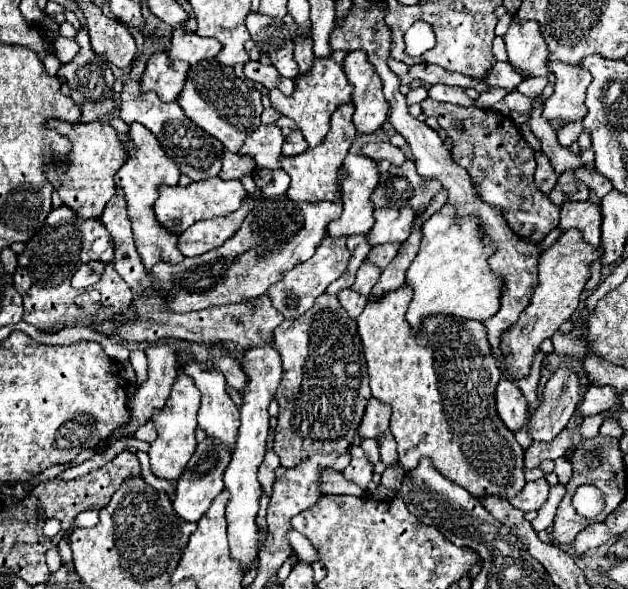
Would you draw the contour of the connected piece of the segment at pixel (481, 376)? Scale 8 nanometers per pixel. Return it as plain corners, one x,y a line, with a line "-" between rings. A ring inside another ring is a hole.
400,287
398,291
390,291
390,295
386,295
386,299
382,299
382,303
368,303
366,309
360,313
358,317
358,335
362,337
362,345
364,345
364,357
366,357
366,363
368,363
368,375
370,375
370,389
372,389
372,397
376,397
378,401
386,403
392,407
392,419
390,419
390,431
398,443
398,455
400,455
400,465
404,469
416,469
418,467
418,461
422,457
428,457
432,461
432,465
444,473
448,479
452,479
454,483
460,483
464,489
468,489
472,495
478,495
478,497
502,497
502,499
514,499
522,487
526,485
526,479
524,479
524,449
518,445
518,441
514,439
514,433
502,423
502,419
498,417
496,413
496,399
494,399
494,393
496,393
496,385
502,377
502,371
498,369
496,365
496,359
490,351
490,343
488,343
488,335
486,335
486,327
480,323
480,321
466,321
466,319
458,319
458,317
430,317
424,321
424,329
418,337
414,337
410,333
410,325
406,321
406,309
408,309
408,303
412,299
412,291
408,287

